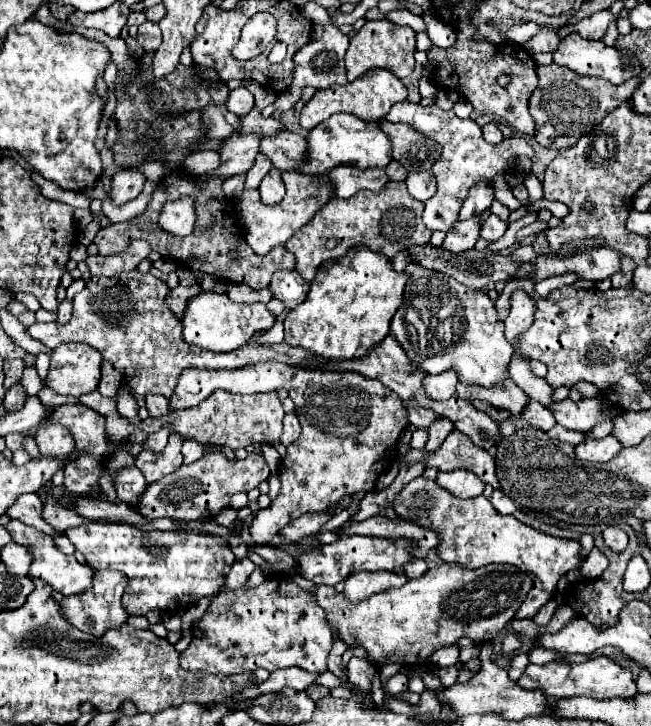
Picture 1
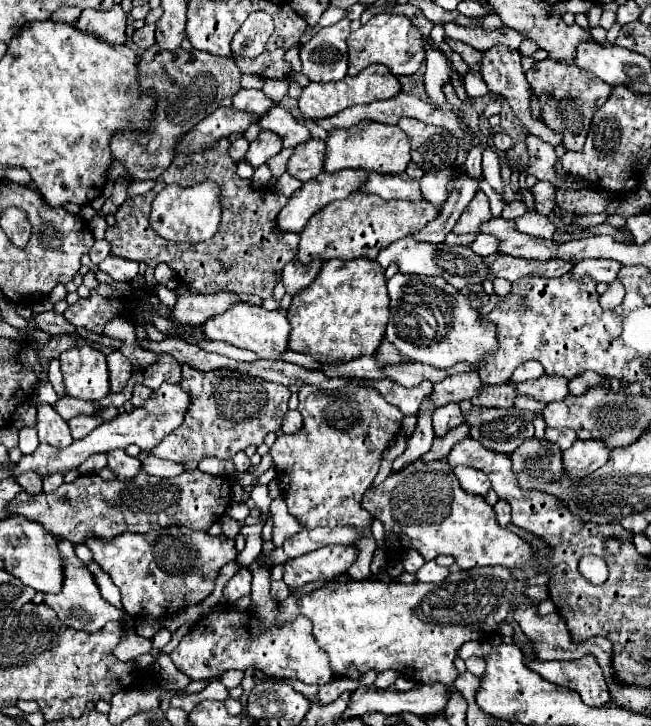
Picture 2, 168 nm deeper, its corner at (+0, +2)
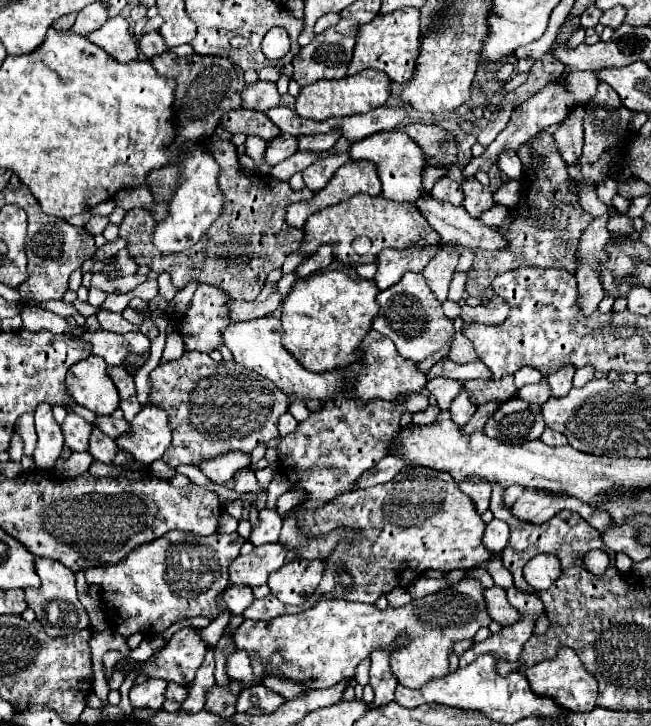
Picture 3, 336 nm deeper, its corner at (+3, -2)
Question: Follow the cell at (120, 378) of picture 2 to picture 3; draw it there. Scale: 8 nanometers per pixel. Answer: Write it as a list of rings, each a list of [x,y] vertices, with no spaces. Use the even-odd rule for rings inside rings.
[[[110,365],[108,367],[108,375],[112,377],[112,381],[114,381],[114,385],[116,385],[116,389],[118,389],[118,393],[120,393],[122,399],[126,399],[126,397],[130,397],[130,395],[136,393],[134,391],[132,375],[122,365],[114,365],[114,367]]]

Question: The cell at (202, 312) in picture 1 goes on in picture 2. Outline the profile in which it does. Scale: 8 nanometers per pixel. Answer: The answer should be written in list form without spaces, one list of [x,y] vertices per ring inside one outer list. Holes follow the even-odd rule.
[[[237,303],[231,307],[231,311],[225,311],[223,315],[217,315],[217,319],[209,319],[205,323],[205,333],[211,341],[225,341],[229,345],[235,345],[239,349],[249,349],[257,353],[257,359],[269,359],[279,361],[281,355],[289,349],[289,321],[281,311],[267,311],[263,307],[251,307]]]

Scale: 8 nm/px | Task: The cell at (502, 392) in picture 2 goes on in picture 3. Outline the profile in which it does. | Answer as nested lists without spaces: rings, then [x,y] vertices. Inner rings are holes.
[[[504,377],[498,381],[476,379],[476,381],[466,381],[464,385],[470,391],[472,399],[476,399],[478,405],[486,403],[486,401],[508,401],[516,395],[514,377]]]

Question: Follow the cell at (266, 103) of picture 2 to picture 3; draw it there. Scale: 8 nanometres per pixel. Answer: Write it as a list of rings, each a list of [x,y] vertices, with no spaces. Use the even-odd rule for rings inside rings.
[[[258,81],[256,85],[244,89],[240,107],[264,113],[270,107],[278,107],[278,105],[280,105],[280,93],[276,91],[276,85],[266,83],[266,81]]]

